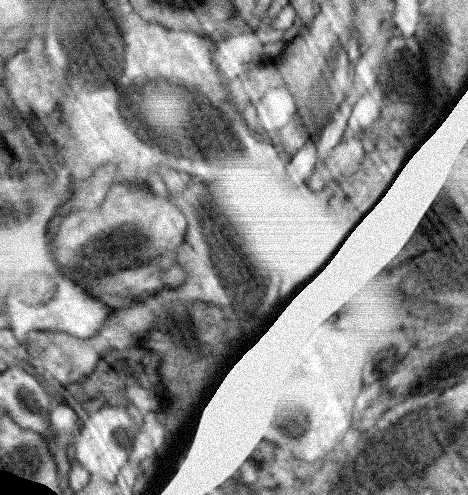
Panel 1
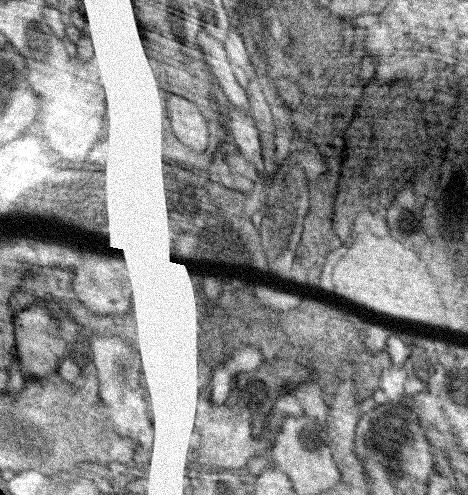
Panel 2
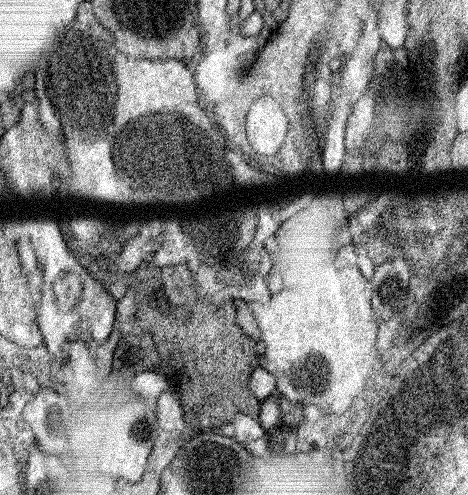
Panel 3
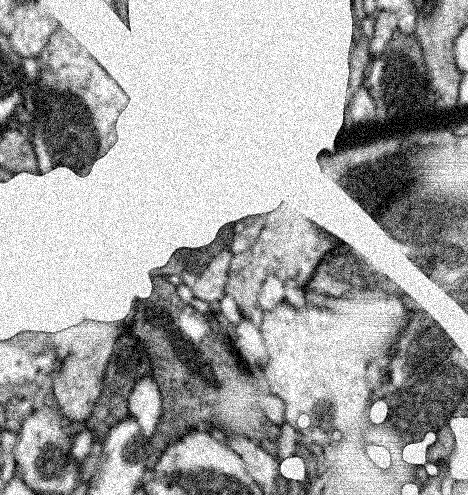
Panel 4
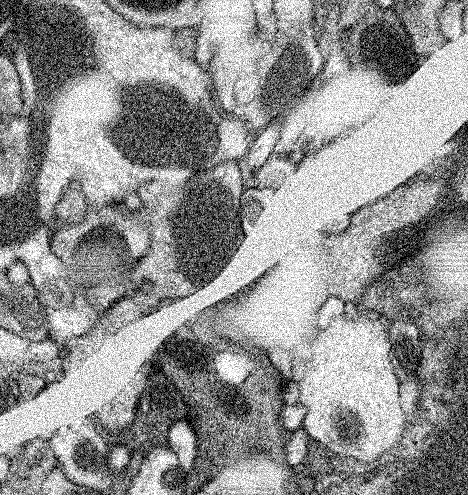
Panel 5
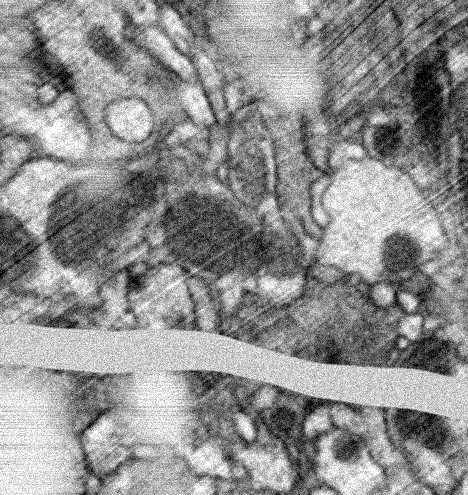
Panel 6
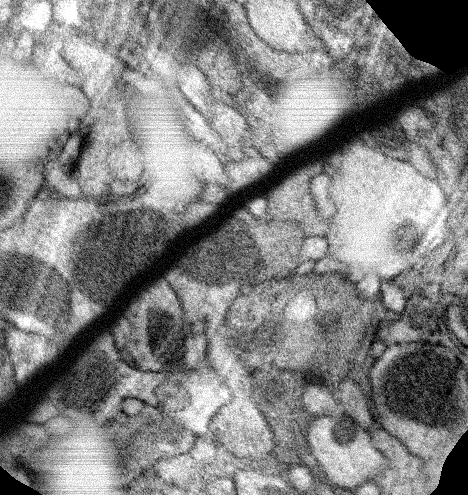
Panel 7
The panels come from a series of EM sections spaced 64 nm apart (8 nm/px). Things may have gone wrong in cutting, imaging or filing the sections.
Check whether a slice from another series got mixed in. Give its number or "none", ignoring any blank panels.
none

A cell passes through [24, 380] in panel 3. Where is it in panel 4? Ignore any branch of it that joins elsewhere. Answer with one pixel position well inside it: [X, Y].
[17, 412]

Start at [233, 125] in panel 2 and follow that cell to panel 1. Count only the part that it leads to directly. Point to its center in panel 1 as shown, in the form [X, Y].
[298, 171]

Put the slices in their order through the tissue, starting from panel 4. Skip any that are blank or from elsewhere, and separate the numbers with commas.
4, 5, 7, 1, 3, 6, 2

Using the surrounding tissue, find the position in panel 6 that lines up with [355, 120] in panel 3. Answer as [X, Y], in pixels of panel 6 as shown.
[177, 36]

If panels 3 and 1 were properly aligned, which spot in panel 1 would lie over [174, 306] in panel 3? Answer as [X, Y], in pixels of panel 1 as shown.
[198, 341]

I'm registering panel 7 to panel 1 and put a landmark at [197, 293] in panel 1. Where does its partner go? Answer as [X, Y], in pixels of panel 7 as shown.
[216, 311]

